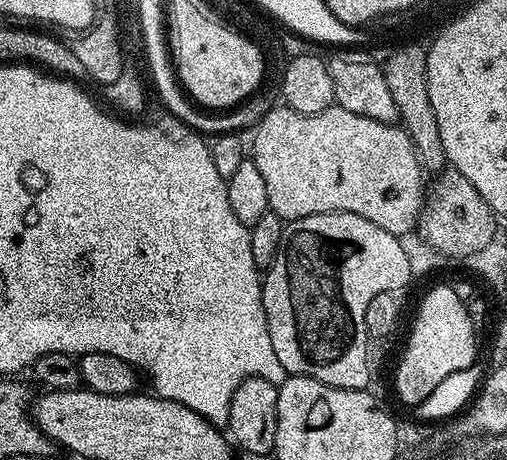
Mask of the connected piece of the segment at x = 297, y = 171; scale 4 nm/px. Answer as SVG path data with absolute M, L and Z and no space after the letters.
M276 104L256 123L254 133L252 142L250 138L250 161L258 164L266 183L269 211L279 218L350 212L397 236L417 229L426 201L426 174L411 136L402 125L370 120L335 104L317 114L294 112L289 106Z

